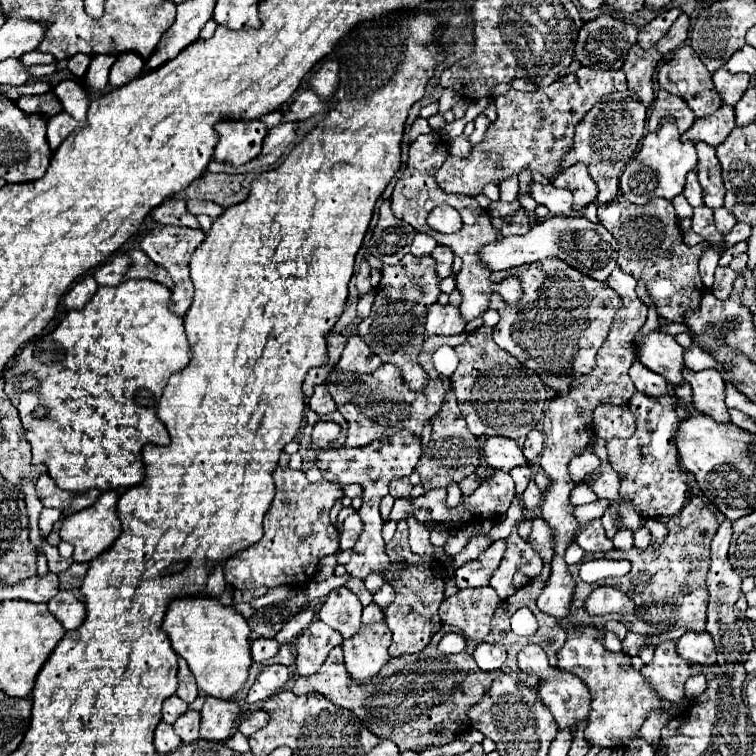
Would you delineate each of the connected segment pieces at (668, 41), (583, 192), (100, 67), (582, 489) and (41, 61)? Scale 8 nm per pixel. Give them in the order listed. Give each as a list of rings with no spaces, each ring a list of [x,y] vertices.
[[[680,13],[680,17],[674,21],[674,25],[668,29],[668,33],[658,41],[656,49],[662,55],[672,53],[678,45],[682,45],[688,37],[688,27],[690,27],[690,19],[686,13]]]
[[[576,163],[576,165],[568,167],[566,171],[562,171],[558,177],[554,177],[552,185],[570,189],[574,193],[574,207],[576,209],[592,203],[598,195],[598,185],[590,177],[588,167],[584,163]]]
[[[92,57],[92,63],[84,75],[84,85],[90,93],[100,93],[106,89],[112,61],[116,61],[116,57]]]
[[[580,483],[572,489],[572,493],[570,493],[570,503],[572,505],[586,505],[590,501],[596,501],[596,495],[584,483]]]
[[[30,51],[30,53],[24,53],[24,57],[20,57],[20,61],[28,67],[28,65],[48,65],[48,63],[54,63],[54,55],[50,53],[40,53],[40,51]]]

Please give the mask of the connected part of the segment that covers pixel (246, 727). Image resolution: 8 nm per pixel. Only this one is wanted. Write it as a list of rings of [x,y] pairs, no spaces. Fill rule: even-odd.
[[[258,709],[258,711],[252,711],[252,713],[248,713],[242,721],[240,721],[240,725],[238,725],[238,731],[242,733],[242,735],[246,735],[246,737],[250,737],[252,733],[256,733],[258,729],[262,729],[264,725],[268,725],[268,721],[270,721],[270,715],[268,715],[268,711],[262,711],[262,709]]]

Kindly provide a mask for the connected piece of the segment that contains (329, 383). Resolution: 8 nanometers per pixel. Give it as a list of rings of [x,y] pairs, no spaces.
[[[460,333],[460,335],[432,335],[426,337],[422,351],[418,355],[420,365],[424,367],[424,371],[430,375],[430,383],[428,389],[420,391],[420,393],[412,393],[404,381],[400,381],[400,371],[394,365],[382,365],[380,369],[376,369],[372,375],[364,375],[364,377],[352,377],[350,373],[340,373],[340,371],[330,371],[328,379],[326,379],[326,387],[330,391],[330,395],[334,397],[338,411],[344,415],[344,419],[348,421],[348,439],[346,445],[348,447],[366,447],[370,445],[374,439],[382,439],[382,437],[392,437],[396,433],[400,433],[402,429],[408,429],[412,435],[420,437],[424,425],[440,411],[440,405],[446,397],[446,389],[444,383],[440,379],[440,375],[434,369],[432,363],[432,353],[440,347],[440,345],[460,345],[464,343],[468,337],[468,333]]]

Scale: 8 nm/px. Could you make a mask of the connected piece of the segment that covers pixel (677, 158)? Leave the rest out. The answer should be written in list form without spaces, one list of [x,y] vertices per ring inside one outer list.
[[[662,121],[658,131],[652,131],[644,137],[638,155],[626,165],[620,175],[622,193],[636,205],[648,203],[654,197],[672,199],[684,191],[688,171],[696,169],[698,157],[694,141],[680,141],[680,133],[674,121]]]

